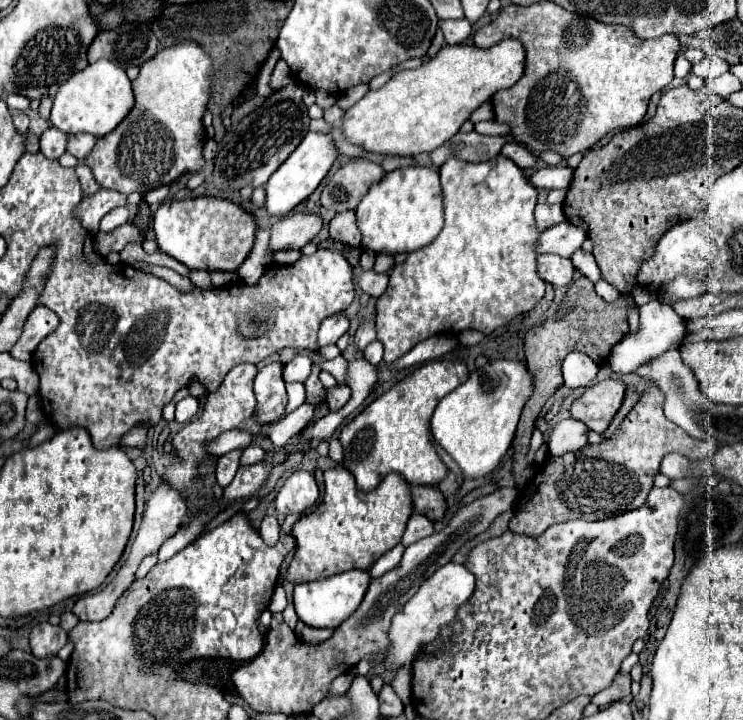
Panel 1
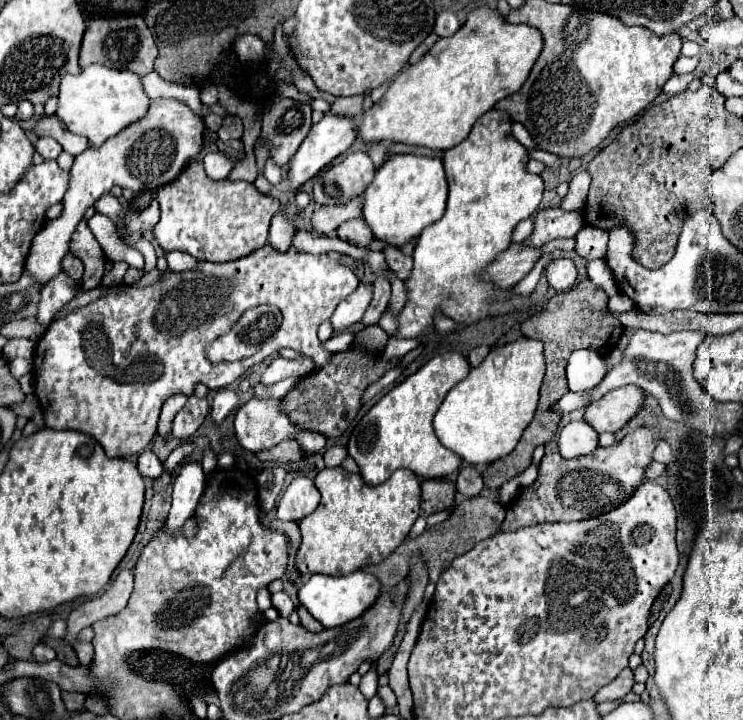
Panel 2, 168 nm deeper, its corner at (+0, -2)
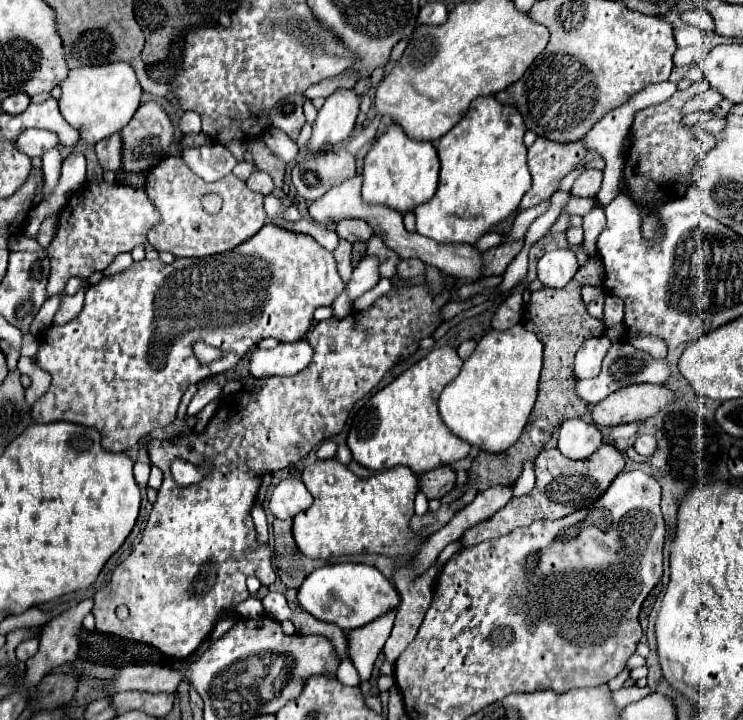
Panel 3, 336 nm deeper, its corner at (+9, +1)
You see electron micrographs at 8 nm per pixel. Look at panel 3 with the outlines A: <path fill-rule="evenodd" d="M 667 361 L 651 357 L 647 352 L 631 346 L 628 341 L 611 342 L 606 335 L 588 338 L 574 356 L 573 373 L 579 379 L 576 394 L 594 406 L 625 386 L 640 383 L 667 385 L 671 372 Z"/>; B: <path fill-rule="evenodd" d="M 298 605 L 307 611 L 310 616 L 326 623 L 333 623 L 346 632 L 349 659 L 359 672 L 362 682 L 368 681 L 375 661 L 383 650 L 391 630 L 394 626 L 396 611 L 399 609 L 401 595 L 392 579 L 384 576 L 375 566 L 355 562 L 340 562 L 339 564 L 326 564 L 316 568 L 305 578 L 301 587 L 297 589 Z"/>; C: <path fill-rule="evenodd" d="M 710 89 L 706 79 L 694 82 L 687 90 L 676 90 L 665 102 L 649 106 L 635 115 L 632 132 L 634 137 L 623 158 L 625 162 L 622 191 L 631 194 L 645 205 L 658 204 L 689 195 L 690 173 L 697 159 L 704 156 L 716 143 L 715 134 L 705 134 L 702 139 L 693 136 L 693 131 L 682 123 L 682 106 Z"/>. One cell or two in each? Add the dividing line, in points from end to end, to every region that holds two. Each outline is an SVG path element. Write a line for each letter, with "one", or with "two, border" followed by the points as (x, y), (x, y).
A: two, border (612, 342), (606, 351), (597, 375), (592, 378), (579, 380)
B: two, border (395, 611), (389, 611), (369, 623), (349, 630), (346, 633)
C: one

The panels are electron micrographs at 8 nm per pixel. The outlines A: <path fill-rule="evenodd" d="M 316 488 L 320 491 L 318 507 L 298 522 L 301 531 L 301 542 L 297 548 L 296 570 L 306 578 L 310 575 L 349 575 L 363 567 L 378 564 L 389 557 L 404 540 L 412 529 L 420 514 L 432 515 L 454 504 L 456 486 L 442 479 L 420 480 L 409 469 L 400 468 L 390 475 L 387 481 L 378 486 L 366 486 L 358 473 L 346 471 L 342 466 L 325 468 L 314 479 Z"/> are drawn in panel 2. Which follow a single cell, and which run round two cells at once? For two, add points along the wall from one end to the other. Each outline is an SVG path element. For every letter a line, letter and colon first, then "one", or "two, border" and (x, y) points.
A: two, border (421, 480), (419, 484), (419, 503), (422, 512)

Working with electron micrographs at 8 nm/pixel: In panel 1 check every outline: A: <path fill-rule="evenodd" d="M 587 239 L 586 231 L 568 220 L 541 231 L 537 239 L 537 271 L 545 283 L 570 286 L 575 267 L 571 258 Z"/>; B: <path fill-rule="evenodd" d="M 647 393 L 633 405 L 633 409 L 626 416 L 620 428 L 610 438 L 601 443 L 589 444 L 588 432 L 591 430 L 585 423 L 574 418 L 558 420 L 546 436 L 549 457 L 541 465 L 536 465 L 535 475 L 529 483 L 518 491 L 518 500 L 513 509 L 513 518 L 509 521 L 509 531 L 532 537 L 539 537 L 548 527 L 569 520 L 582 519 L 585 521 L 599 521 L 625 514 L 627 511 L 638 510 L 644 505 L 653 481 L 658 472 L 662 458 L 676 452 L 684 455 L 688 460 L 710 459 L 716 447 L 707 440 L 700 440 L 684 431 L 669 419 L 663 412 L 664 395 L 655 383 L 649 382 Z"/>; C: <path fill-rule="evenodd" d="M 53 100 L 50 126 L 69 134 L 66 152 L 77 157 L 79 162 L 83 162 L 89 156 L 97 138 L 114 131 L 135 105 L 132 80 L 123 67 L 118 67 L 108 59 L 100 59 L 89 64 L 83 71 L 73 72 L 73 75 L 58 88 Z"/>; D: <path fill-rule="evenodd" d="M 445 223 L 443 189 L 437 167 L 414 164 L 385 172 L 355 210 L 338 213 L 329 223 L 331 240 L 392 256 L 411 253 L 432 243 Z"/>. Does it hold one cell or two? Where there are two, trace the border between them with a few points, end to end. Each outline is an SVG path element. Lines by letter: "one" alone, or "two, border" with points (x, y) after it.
A: two, border (537, 258), (545, 253), (559, 254), (570, 258)
B: two, border (588, 444), (575, 451), (549, 456)
C: two, border (69, 134), (87, 132), (97, 137)
D: two, border (355, 210), (356, 223), (361, 235), (361, 246)

